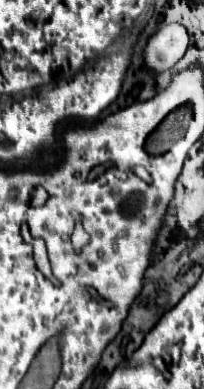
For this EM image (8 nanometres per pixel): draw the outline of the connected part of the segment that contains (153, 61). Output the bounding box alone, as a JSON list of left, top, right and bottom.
[144,22,188,72]

